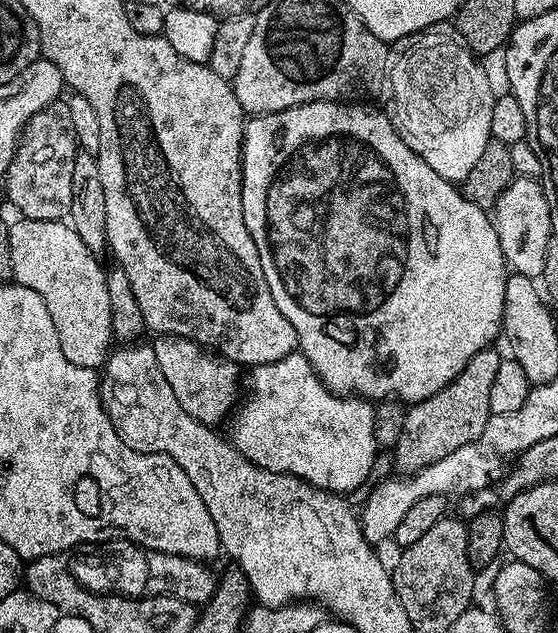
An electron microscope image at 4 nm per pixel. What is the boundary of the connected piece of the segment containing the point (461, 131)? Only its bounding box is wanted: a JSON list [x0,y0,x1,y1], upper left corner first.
[390,22,496,185]

